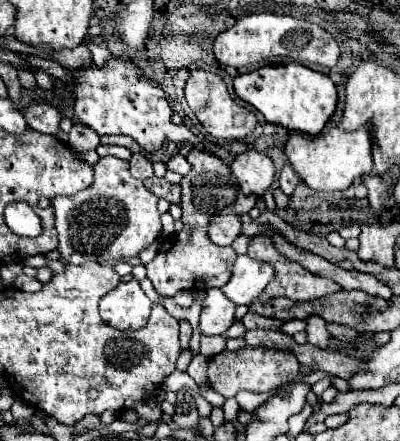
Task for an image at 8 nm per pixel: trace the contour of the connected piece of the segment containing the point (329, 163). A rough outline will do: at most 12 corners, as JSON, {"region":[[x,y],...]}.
{"region":[[366,128],[292,134],[284,154],[318,192],[372,174]]}

